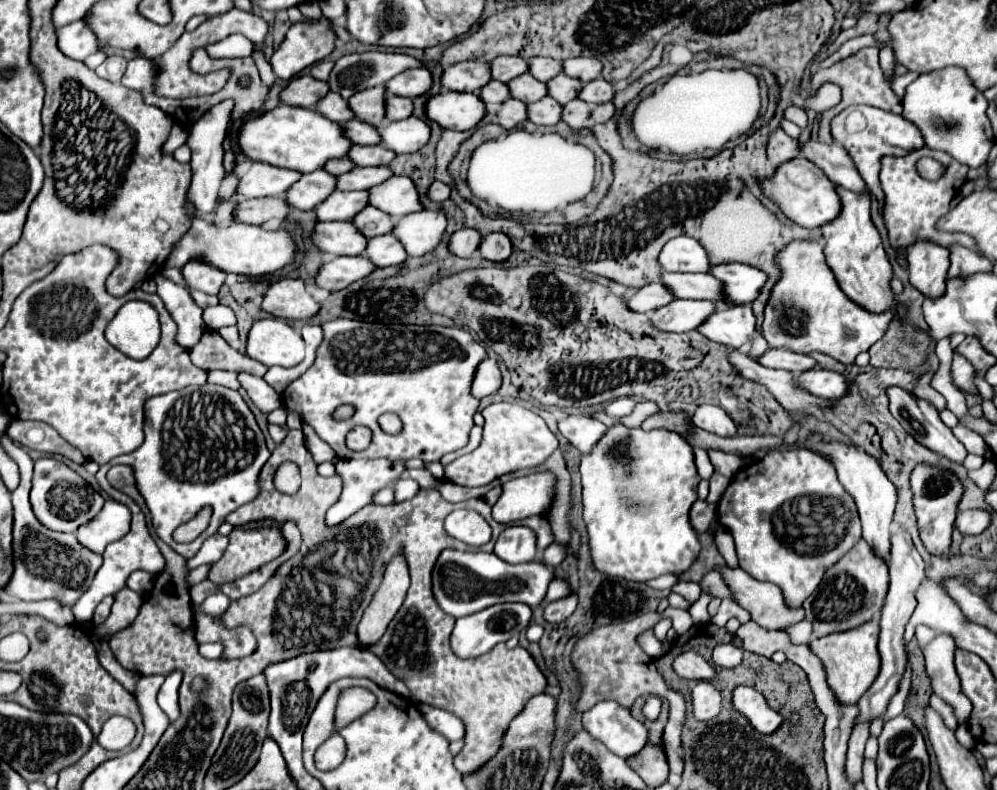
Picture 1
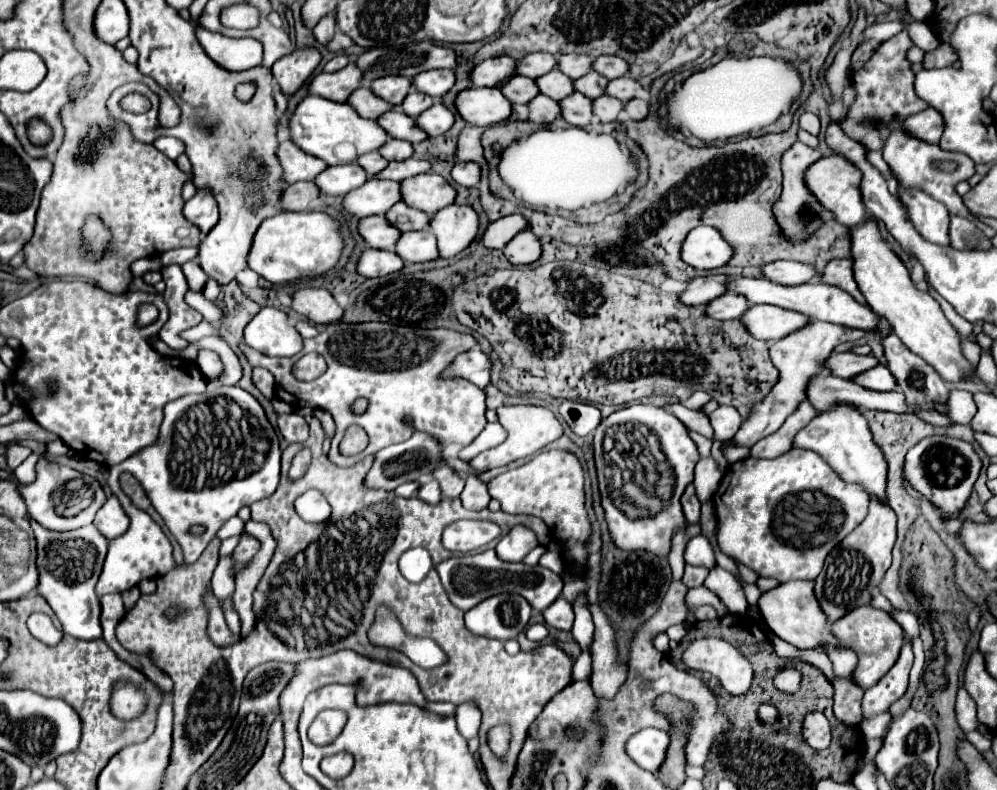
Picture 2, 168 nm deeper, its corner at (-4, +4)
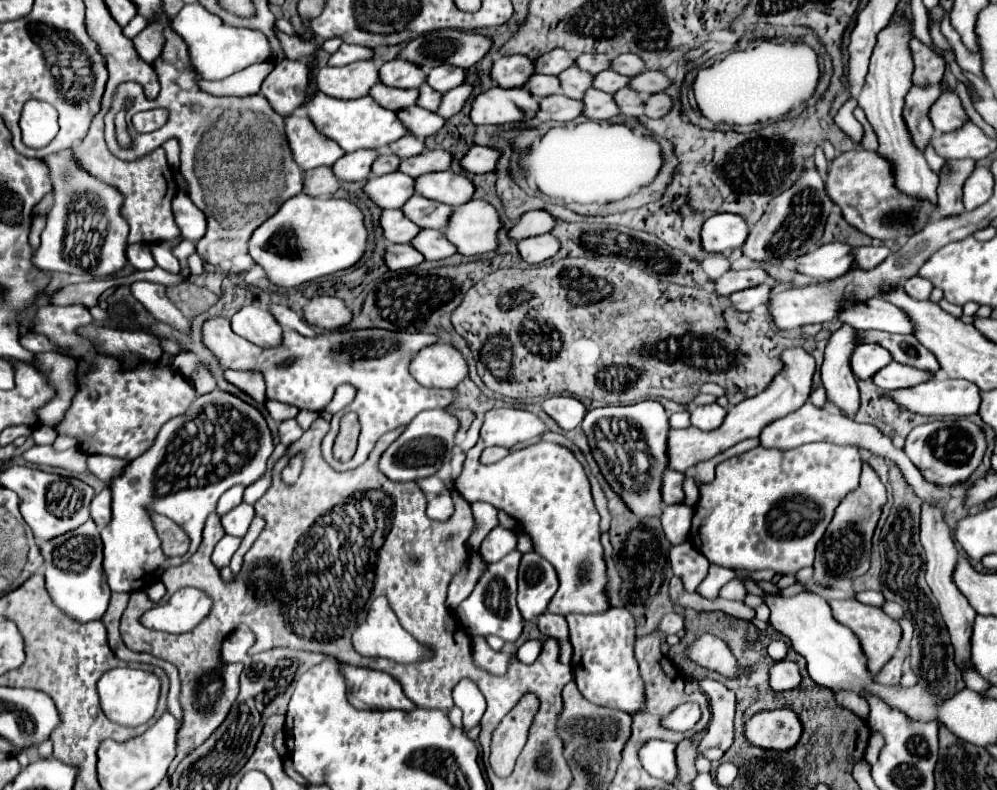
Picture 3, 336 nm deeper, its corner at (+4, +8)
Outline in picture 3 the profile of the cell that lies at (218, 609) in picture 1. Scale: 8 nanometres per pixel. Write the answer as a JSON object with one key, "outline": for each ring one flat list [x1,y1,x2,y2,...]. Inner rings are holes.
{"outline":[[224,535,224,537,218,541,218,545,214,547,214,553,212,553,212,563,214,563,214,567,216,567,216,569,226,567,238,547,240,547,240,539,238,539,238,537]]}

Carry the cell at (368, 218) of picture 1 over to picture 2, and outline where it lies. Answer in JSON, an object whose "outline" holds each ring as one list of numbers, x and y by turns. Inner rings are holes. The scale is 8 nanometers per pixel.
{"outline":[[398,203,386,213,386,219,400,231,420,231,420,229,428,227,428,221,432,219,432,215,428,215,420,209,412,209,410,205]]}

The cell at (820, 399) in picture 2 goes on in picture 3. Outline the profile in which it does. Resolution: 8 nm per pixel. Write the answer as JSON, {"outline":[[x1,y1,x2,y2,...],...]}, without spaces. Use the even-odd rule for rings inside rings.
{"outline":[[934,377,930,381,916,385,916,387,886,391,884,395,888,395,898,407,902,407,910,413,918,413,918,415,968,417,972,413,978,413,978,407,980,407,980,389,968,381,962,381,962,379,936,379]]}

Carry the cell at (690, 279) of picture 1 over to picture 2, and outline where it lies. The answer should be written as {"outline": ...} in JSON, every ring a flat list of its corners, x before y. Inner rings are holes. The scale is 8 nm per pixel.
{"outline":[[734,277,728,283,728,289,732,293,742,293,746,295,750,305,756,303,770,303,770,305,778,305,784,309,794,309,800,313,806,313,814,319,820,321,828,321,834,325,844,325,850,329,862,329,866,333,878,333,878,335,890,335,892,327,888,325,888,321,884,321,878,313,872,311,870,305,862,305,858,303,854,297,850,297,848,293,844,293,842,289,836,289,834,285,828,283,802,283,802,285,780,285,774,281,766,281,766,279,746,279,746,277]]}

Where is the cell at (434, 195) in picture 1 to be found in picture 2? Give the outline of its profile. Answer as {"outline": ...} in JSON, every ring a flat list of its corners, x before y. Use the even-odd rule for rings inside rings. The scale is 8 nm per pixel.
{"outline":[[476,161,456,163,452,169,452,179,464,187,474,187,480,181,480,165]]}

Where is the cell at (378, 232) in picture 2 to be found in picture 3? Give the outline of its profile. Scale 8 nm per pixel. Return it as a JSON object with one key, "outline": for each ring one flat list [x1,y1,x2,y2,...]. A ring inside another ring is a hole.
{"outline":[[384,209,380,213,380,227,384,239,390,243,408,243,420,231,420,227,408,221,400,209]]}

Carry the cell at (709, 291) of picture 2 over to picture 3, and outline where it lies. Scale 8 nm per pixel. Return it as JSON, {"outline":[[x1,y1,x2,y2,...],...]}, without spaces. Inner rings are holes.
{"outline":[[750,267,750,269,728,269,722,277,714,279,714,291,720,297,728,297,730,293,742,291,746,287,754,287,760,283,770,283,770,277,760,269,760,267]]}

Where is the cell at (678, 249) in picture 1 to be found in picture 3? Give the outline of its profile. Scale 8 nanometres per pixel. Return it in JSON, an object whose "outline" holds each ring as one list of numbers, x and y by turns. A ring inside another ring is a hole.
{"outline":[[720,213,704,221,700,229,700,245,708,253,724,253,742,247,748,237,748,225,734,213]]}

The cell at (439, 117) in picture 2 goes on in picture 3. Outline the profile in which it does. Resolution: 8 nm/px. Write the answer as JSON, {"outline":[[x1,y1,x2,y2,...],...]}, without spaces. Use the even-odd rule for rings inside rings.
{"outline":[[460,85,456,89,450,89,442,95,442,101,440,101,440,107,434,111,438,117,444,117,444,119,450,119,452,115,456,115,466,99,472,95,472,87,470,85]]}

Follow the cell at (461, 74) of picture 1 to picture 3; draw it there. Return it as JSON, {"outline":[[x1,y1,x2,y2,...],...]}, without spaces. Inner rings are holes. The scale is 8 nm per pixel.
{"outline":[[508,55,494,59,490,79,500,87,524,87,524,81,528,81,532,73,532,59,524,55]]}

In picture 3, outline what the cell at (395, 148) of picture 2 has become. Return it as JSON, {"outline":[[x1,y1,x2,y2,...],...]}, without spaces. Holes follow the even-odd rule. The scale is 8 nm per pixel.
{"outline":[[406,135,406,137,400,137,398,141,390,143,388,151,392,151,394,155,398,155,400,159,414,157,414,155,418,155,418,153,424,151,424,139,414,137,414,135]]}

